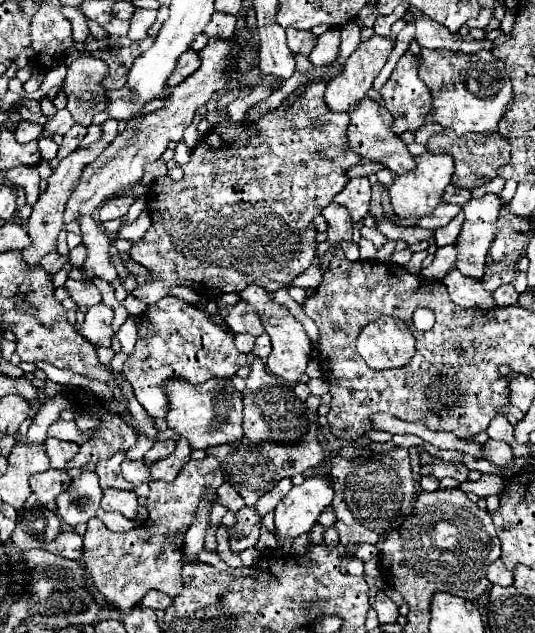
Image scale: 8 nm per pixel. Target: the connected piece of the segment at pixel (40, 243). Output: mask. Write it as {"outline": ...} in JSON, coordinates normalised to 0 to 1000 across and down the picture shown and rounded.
{"outline":[[[215,190],[193,193],[189,202],[193,202],[193,215],[189,215],[178,227],[170,227],[166,234],[144,237],[144,240],[129,243],[125,250],[110,253],[110,262],[107,262],[107,265],[99,269],[99,275],[88,281],[88,288],[92,288],[88,300],[84,300],[84,303],[69,313],[69,319],[62,322],[62,335],[58,335],[54,348],[50,348],[50,370],[54,370],[54,376],[58,376],[58,389],[50,389],[47,395],[39,395],[39,404],[43,404],[43,411],[47,411],[47,417],[50,417],[54,423],[65,423],[80,404],[103,398],[103,392],[107,392],[107,370],[118,363],[118,332],[121,332],[121,319],[129,316],[133,303],[144,297],[144,288],[148,288],[148,278],[151,278],[155,265],[159,265],[163,259],[170,259],[170,256],[196,237],[196,231],[204,231],[204,227],[211,224],[211,218],[222,212]]]}

